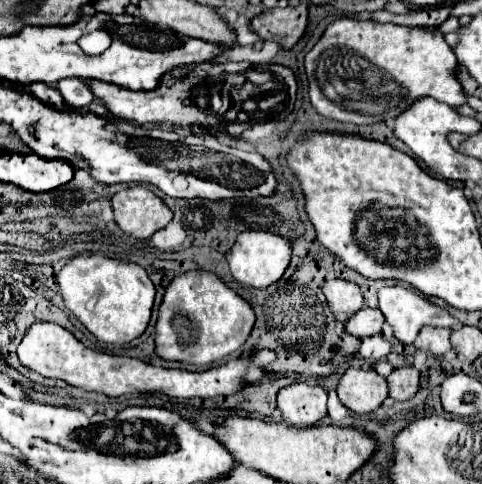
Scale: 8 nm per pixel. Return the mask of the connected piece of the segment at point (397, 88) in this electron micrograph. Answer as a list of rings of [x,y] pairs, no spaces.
[[[449,16],[437,32],[353,18],[331,22],[319,42],[305,54],[313,108],[339,122],[373,124],[395,118],[415,96],[431,96],[451,108],[465,104],[463,88],[455,78],[457,58],[443,40],[443,34],[453,30],[459,30],[457,16]]]

